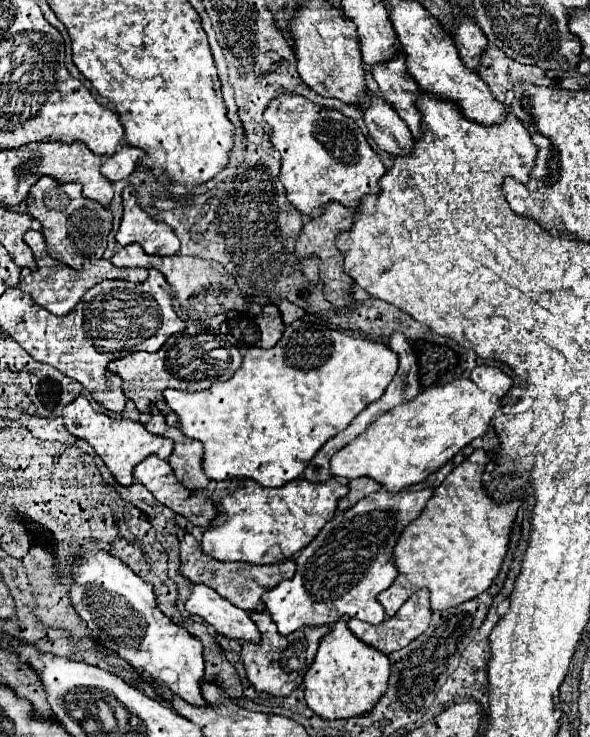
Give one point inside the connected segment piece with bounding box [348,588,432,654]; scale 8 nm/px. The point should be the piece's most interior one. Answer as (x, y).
(412, 619)

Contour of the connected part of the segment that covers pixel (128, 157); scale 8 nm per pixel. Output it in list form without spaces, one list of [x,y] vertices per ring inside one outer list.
[[[122,146],[114,156],[106,158],[106,162],[102,164],[102,174],[110,180],[110,182],[118,182],[118,180],[124,180],[128,178],[138,162],[144,158],[144,152],[140,148],[134,148],[134,146]]]

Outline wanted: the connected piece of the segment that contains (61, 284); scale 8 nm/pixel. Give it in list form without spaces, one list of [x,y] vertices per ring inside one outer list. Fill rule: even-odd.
[[[28,230],[28,232],[24,234],[24,242],[32,248],[38,268],[36,268],[36,270],[22,268],[22,274],[20,274],[20,290],[24,290],[26,294],[30,294],[36,304],[40,304],[42,308],[46,308],[48,312],[52,312],[52,314],[56,314],[56,316],[64,316],[64,314],[68,314],[70,310],[74,310],[74,306],[80,302],[82,294],[88,292],[88,290],[90,290],[94,284],[98,284],[100,280],[112,278],[112,280],[144,282],[144,280],[148,278],[148,270],[146,270],[146,268],[116,268],[116,266],[114,266],[112,262],[108,262],[108,260],[88,260],[80,270],[72,270],[72,268],[68,268],[66,264],[56,262],[54,258],[48,256],[44,236],[42,236],[40,232],[34,232],[34,230]]]

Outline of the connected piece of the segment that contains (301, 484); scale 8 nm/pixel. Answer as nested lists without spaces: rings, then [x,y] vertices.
[[[298,478],[280,488],[264,488],[252,480],[218,482],[212,498],[224,516],[204,532],[202,550],[220,562],[284,562],[308,546],[310,540],[324,528],[324,524],[332,520],[338,500],[346,494],[348,486],[340,484],[336,478],[318,484]]]

